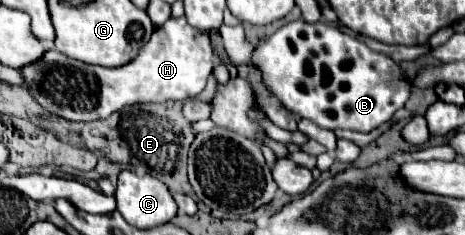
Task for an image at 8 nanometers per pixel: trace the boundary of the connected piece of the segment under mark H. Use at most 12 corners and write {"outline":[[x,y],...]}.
{"outline":[[169,18],[125,66],[51,48],[25,88],[71,122],[195,98],[213,48]]}

